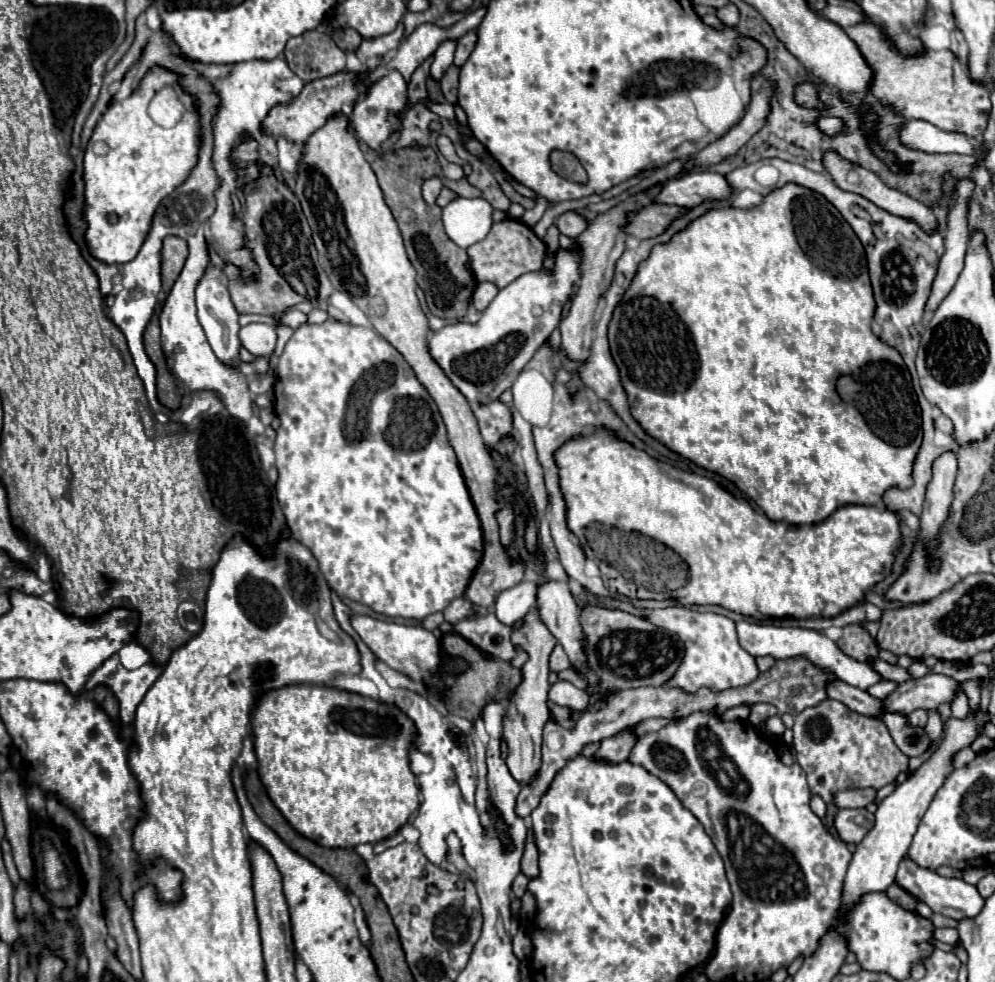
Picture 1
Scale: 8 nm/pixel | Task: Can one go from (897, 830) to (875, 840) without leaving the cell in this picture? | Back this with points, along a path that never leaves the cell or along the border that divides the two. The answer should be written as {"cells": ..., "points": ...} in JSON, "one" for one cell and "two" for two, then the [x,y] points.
{"cells":"one","points":[[886,841]]}

